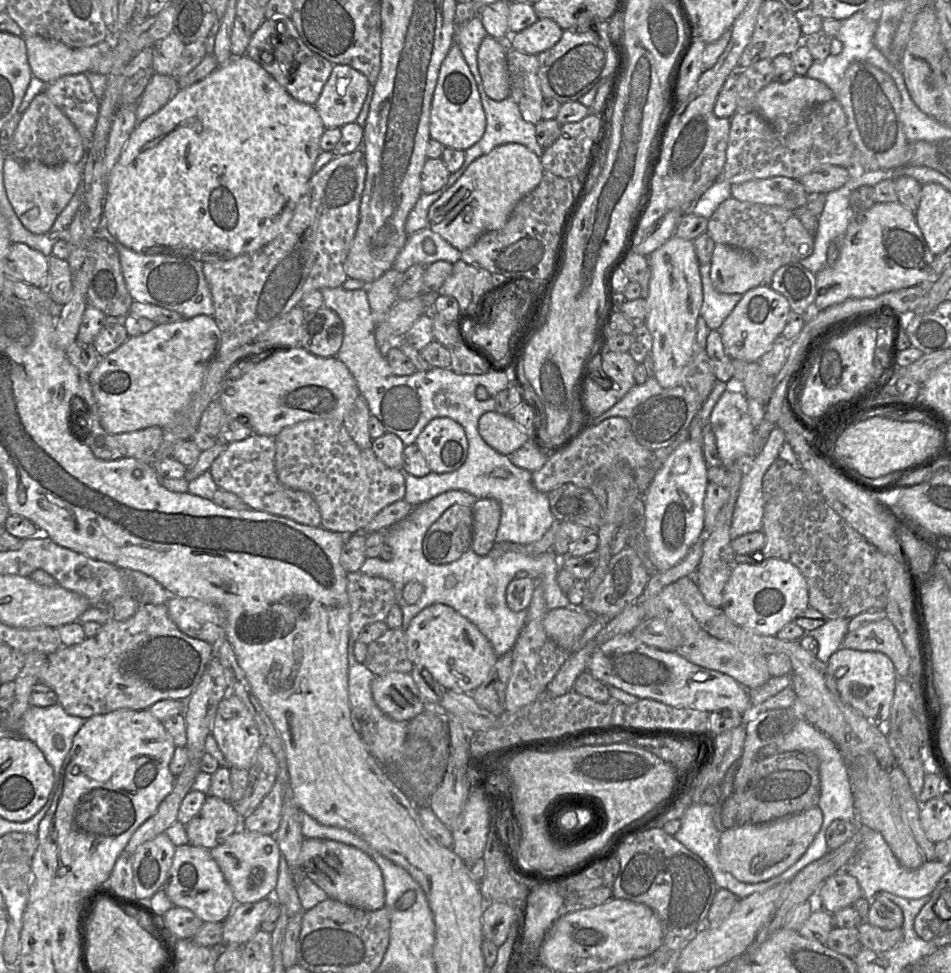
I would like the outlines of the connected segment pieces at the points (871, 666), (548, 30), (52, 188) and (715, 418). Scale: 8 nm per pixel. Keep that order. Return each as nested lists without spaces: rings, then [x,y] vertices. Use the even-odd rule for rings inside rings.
[[[840,647],[826,663],[842,700],[876,726],[889,718],[897,673],[892,661],[878,651],[858,651]]]
[[[538,19],[524,30],[511,33],[512,48],[538,55],[552,48],[561,38],[562,28],[552,19]]]
[[[5,155],[3,180],[6,194],[23,226],[34,234],[46,233],[66,207],[82,179],[81,165],[64,162],[48,166],[37,160],[21,161]]]
[[[726,390],[714,406],[709,423],[724,468],[753,453],[756,428],[752,425],[745,395]]]

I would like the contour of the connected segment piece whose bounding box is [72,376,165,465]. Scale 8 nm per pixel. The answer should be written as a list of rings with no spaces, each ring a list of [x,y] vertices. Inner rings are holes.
[[[81,376],[81,388],[83,397],[83,405],[90,406],[90,419],[89,424],[82,424],[76,418],[76,425],[72,425],[72,428],[77,436],[85,438],[89,431],[91,432],[91,445],[89,446],[94,455],[102,460],[113,461],[120,458],[136,458],[140,461],[153,463],[154,457],[157,451],[164,442],[165,435],[164,429],[158,426],[151,426],[144,429],[136,430],[129,433],[121,434],[109,434],[104,430],[101,425],[98,406],[93,394],[92,386],[90,385],[88,378]],[[77,428],[80,428],[82,433],[79,433]]]

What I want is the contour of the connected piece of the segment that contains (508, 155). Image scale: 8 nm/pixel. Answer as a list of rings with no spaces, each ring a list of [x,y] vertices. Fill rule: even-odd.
[[[518,143],[500,145],[475,160],[458,181],[430,206],[429,229],[463,252],[474,245],[483,234],[503,229],[517,203],[538,186],[543,174],[540,158],[526,146]]]

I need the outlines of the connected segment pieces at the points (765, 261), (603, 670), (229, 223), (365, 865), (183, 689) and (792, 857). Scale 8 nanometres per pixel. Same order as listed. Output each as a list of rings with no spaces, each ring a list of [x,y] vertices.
[[[730,197],[721,203],[708,219],[707,227],[707,232],[715,243],[747,251],[756,258],[762,266],[763,282],[761,285],[770,285],[773,274],[780,267],[788,263],[800,262],[814,251],[814,236],[806,230],[794,212],[779,206],[743,202]]]
[[[631,633],[620,634],[602,644],[591,656],[587,670],[604,683],[612,685],[639,699],[652,699],[675,708],[688,708],[702,712],[721,710],[737,711],[743,716],[743,724],[751,712],[749,691],[732,677],[695,665],[675,651],[665,651],[650,647],[632,636]]]
[[[246,54],[233,57],[203,80],[187,88],[178,89],[166,105],[136,125],[107,178],[103,204],[104,225],[122,245],[147,255],[182,255],[205,263],[209,262],[209,259],[233,258],[244,253],[252,253],[277,237],[291,220],[314,173],[313,167],[321,152],[320,139],[324,131],[325,126],[314,105],[294,99],[265,69]]]
[[[305,838],[299,867],[329,898],[368,911],[385,905],[385,888],[379,866],[369,855],[353,846],[328,839]]]
[[[140,604],[136,614],[129,619],[110,620],[96,636],[86,638],[77,645],[61,646],[47,655],[47,663],[42,668],[39,682],[55,691],[58,703],[68,714],[88,719],[118,709],[145,710],[164,699],[186,702],[214,656],[213,645],[180,631],[169,617],[166,604]]]
[[[818,806],[771,822],[722,830],[718,858],[723,871],[738,881],[755,884],[775,878],[793,866],[806,852],[823,822]]]

